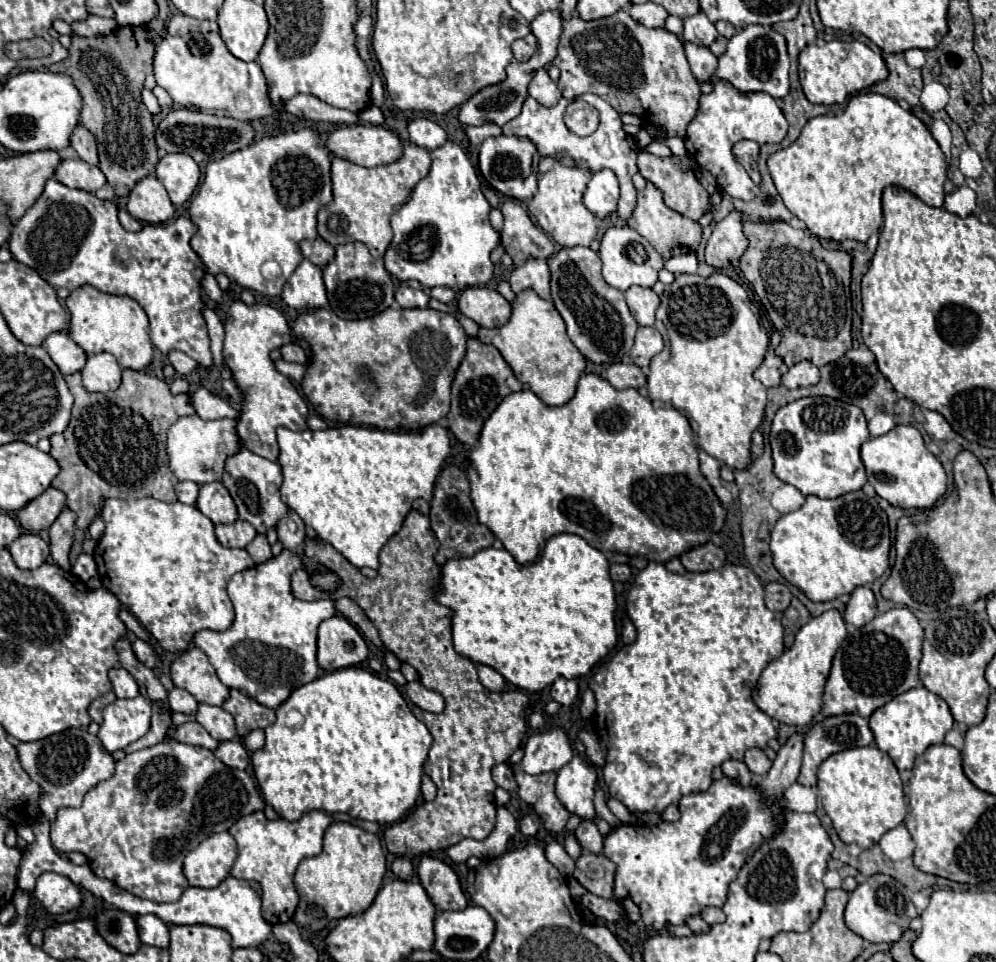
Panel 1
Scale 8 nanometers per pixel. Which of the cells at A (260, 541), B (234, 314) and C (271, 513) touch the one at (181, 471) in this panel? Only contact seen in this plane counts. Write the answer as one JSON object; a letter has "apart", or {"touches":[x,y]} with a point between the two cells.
{"A":"apart","B":{"touches":[236,431]},"C":{"touches":[225,459]}}

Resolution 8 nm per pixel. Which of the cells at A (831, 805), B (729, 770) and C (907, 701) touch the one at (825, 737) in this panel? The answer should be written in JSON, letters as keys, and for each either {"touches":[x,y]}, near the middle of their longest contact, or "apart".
{"A":{"touches":[838,752]},"B":"apart","C":{"touches":[871,731]}}

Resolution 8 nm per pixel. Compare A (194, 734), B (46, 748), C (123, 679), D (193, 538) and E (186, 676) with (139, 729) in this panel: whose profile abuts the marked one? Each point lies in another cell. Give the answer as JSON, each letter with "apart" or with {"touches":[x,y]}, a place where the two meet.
{"A":"apart","B":{"touches":[103,745]},"C":{"touches":[127,697]},"D":"apart","E":"apart"}

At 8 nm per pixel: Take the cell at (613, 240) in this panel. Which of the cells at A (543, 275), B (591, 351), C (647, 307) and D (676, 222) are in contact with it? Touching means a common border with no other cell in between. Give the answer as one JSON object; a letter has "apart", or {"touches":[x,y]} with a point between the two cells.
{"A":"apart","B":{"touches":[603,275]},"C":{"touches":[638,285]},"D":{"touches":[647,240]}}

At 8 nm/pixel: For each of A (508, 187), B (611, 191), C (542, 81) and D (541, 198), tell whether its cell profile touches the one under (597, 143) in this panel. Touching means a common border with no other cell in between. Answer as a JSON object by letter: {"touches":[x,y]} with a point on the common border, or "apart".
{"A":{"touches":[521,137]},"B":{"touches":[617,182]},"C":{"touches":[543,104]},"D":{"touches":[565,165]}}

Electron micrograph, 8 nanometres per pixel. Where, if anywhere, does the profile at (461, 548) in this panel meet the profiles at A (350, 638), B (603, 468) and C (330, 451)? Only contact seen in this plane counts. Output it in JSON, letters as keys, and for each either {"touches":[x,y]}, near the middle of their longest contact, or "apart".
{"A":"apart","B":{"touches":[477,511]},"C":{"touches":[435,481]}}

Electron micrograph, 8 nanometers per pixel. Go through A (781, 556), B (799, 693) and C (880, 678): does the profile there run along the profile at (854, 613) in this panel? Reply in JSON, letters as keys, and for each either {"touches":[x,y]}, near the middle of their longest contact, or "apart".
{"A":{"touches":[858,586]},"B":{"touches":[844,621]},"C":{"touches":[866,622]}}

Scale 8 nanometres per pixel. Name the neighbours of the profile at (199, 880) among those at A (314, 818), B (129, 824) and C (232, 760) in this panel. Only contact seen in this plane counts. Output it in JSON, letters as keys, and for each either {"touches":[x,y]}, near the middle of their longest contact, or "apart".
{"A":{"touches":[236,851]},"B":{"touches":[195,848]},"C":"apart"}

